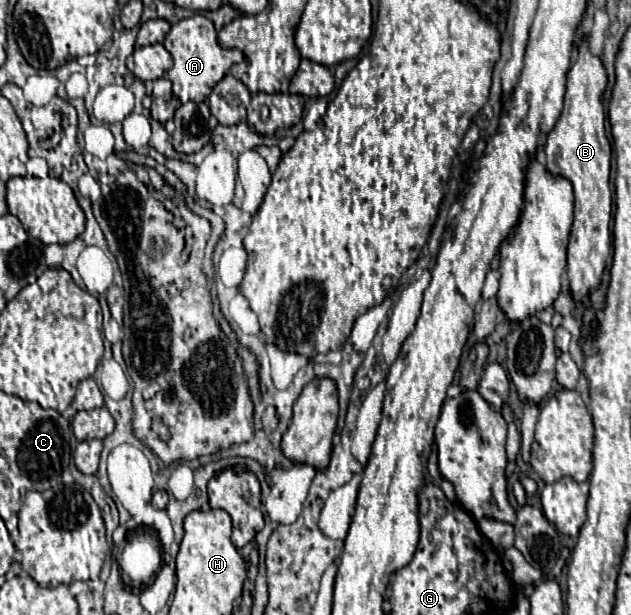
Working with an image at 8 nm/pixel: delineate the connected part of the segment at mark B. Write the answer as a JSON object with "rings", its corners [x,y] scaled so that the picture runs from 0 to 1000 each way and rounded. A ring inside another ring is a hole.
{"rings":[[[924,65],[918,88],[899,117],[895,172],[876,211],[867,218],[864,250],[867,276],[889,283],[908,296],[911,312],[911,358],[905,371],[905,390],[899,407],[902,468],[914,488],[924,488],[930,475],[949,465],[959,423],[968,403],[968,234],[959,218],[959,172],[956,153],[962,143],[962,117],[949,91],[933,81],[933,68]]]}

